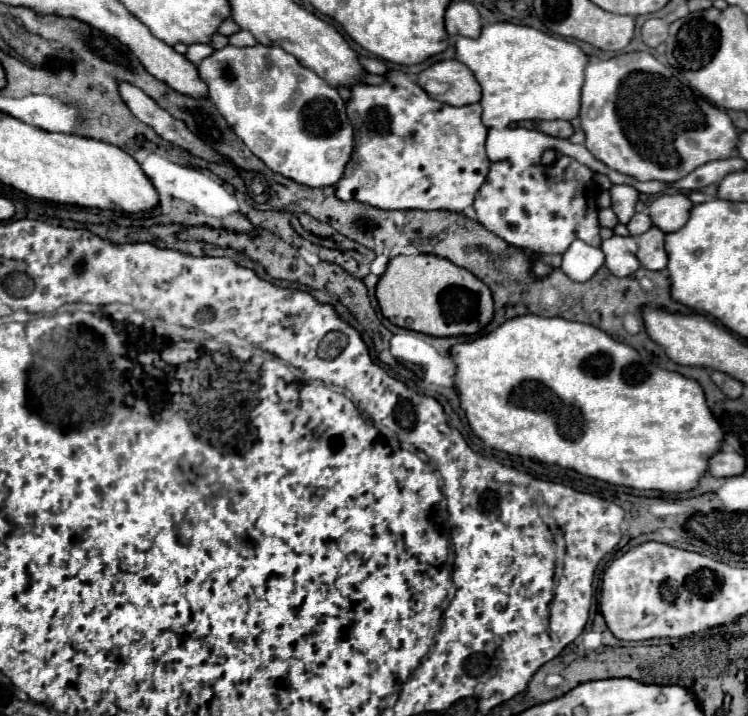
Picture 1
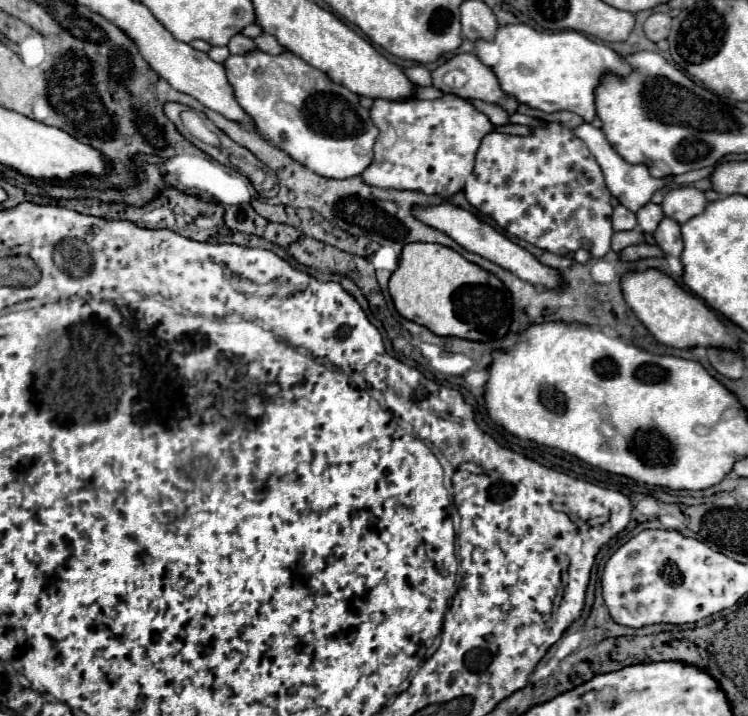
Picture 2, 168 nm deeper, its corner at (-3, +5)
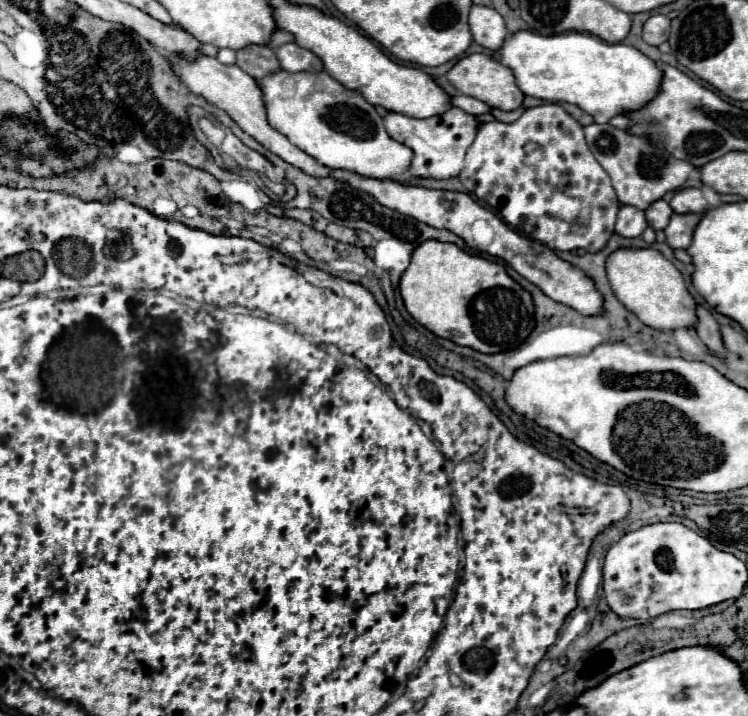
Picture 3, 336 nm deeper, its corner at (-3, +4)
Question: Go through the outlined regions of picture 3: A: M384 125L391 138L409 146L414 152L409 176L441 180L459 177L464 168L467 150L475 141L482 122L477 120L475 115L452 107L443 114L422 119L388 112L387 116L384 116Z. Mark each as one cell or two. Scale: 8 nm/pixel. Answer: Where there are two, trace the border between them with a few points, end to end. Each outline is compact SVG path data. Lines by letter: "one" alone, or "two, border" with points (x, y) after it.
A: one

